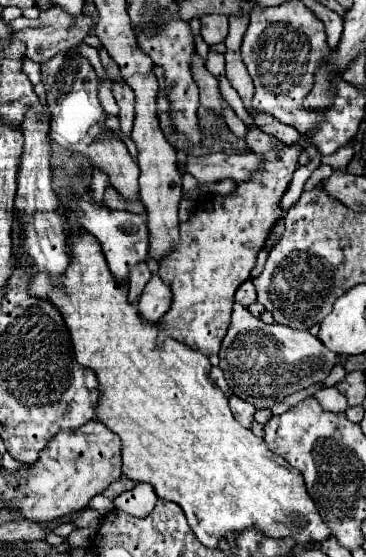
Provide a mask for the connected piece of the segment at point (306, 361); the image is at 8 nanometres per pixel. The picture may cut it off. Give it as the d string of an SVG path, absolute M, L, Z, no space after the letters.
M234 305L232 311L232 321L228 327L228 333L222 341L220 349L220 369L224 371L224 377L228 381L230 393L234 397L240 397L246 403L252 403L256 409L272 409L276 403L284 401L288 395L306 389L310 385L322 383L328 373L332 371L332 365L336 365L336 353L324 347L318 337L310 335L308 331L296 331L278 323L266 325L258 317L250 315L250 311L242 305Z

